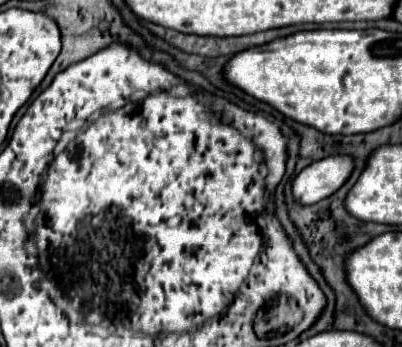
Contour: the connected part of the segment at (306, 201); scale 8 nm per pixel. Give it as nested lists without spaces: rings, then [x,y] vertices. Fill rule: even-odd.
[[[329,156],[305,166],[291,184],[297,204],[309,206],[331,196],[351,174],[353,160],[349,156]]]

